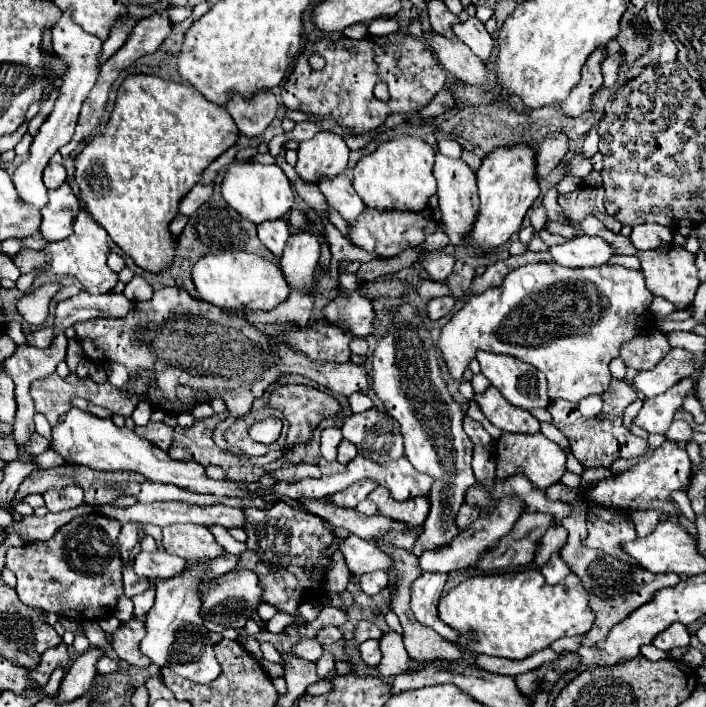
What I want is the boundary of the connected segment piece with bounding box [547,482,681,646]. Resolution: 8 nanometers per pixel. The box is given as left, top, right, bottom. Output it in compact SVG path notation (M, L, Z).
M557 482L557 484L551 484L547 488L547 494L551 494L551 498L555 498L555 500L567 500L571 506L575 506L571 516L561 522L563 528L569 532L569 540L561 550L561 558L567 562L571 572L575 572L579 576L581 584L585 586L585 590L589 594L589 606L595 614L593 628L587 632L587 640L583 640L583 646L593 646L593 644L601 642L603 638L607 638L609 630L617 622L627 618L639 606L647 604L657 590L677 586L681 582L681 578L677 574L651 574L651 572L647 572L643 568L637 568L637 566L631 566L631 564L627 564L619 558L611 558L605 552L587 548L585 544L581 544L583 542L581 530L587 530L587 526L585 526L585 514L587 512L583 508L583 502L577 502L577 498L581 498L579 490L571 490L565 484Z

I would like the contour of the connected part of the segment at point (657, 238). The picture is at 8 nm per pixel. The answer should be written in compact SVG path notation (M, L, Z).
M641 224L633 228L629 238L637 250L651 250L663 244L671 244L673 232L671 228L661 226L661 224Z

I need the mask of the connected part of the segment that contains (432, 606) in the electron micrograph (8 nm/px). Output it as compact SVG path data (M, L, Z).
M423 572L411 586L411 612L415 614L417 622L423 626L435 628L437 634L451 642L456 642L457 632L443 624L437 616L437 602L441 598L447 574L427 574Z

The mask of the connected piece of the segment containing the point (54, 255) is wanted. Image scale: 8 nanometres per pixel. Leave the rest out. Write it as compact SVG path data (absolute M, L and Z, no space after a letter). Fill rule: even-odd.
M85 208L79 210L79 216L75 218L73 224L73 234L61 242L53 242L51 246L45 246L41 250L31 250L31 248L23 248L17 252L17 256L13 256L15 266L23 272L35 272L35 274L43 274L43 272L51 272L57 276L71 276L77 278L83 284L83 290L89 294L107 294L115 288L117 284L117 274L113 270L109 270L107 266L107 254L109 254L111 246L109 246L109 234L87 214Z

